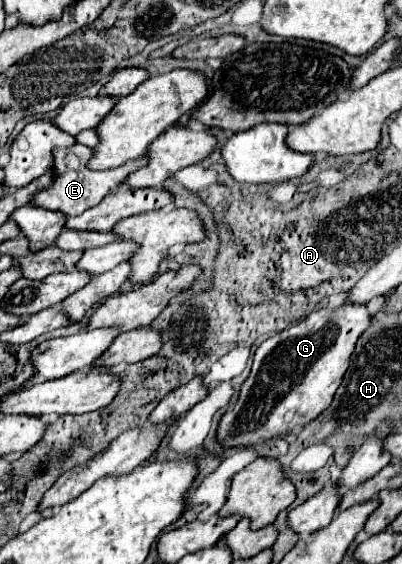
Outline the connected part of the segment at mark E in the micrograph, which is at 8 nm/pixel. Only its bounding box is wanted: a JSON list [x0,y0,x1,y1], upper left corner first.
[30,143,146,215]

